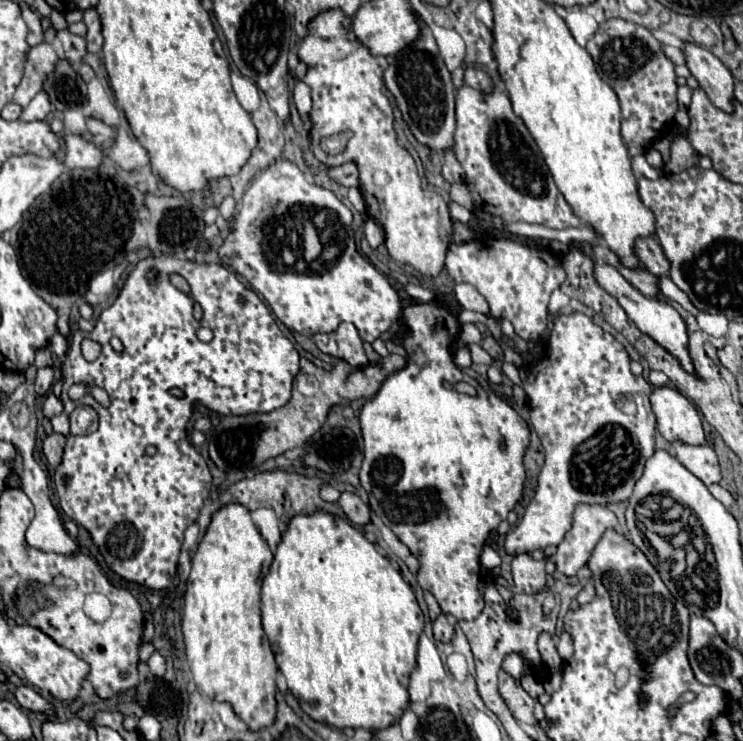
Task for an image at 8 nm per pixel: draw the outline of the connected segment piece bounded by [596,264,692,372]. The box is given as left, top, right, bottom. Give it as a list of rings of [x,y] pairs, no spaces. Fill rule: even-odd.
[[[596,264],[596,280],[600,280],[600,286],[602,286],[604,290],[612,292],[612,294],[618,298],[618,302],[620,302],[620,306],[626,310],[628,318],[630,318],[644,334],[648,334],[648,336],[654,338],[660,346],[664,346],[668,352],[672,352],[672,354],[682,362],[684,370],[692,372],[692,360],[690,360],[690,356],[688,356],[686,324],[684,324],[682,316],[680,316],[670,304],[664,304],[664,302],[654,300],[654,298],[642,296],[636,288],[630,286],[630,282],[624,280],[624,276],[622,276],[616,268],[612,268],[612,266],[608,266],[608,264],[602,264],[602,266]]]

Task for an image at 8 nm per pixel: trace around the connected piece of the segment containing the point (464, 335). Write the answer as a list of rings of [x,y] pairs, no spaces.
[[[462,324],[462,332],[460,332],[460,338],[466,342],[466,344],[480,344],[482,336],[480,336],[480,330],[474,326],[474,324]]]

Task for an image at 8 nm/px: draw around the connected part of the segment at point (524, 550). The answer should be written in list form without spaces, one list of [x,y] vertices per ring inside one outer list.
[[[560,314],[548,338],[548,358],[530,380],[522,382],[530,404],[530,422],[544,446],[546,462],[538,476],[538,486],[528,504],[522,522],[508,532],[506,554],[530,554],[538,548],[556,546],[570,528],[576,504],[614,504],[626,502],[636,480],[642,476],[644,462],[654,452],[656,416],[650,406],[652,384],[644,376],[630,372],[630,356],[626,348],[584,314]]]

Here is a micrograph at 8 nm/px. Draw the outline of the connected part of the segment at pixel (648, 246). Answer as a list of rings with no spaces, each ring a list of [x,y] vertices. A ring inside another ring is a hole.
[[[654,236],[636,238],[634,256],[654,276],[668,276],[668,260],[664,260],[664,254],[660,252],[660,246],[656,244]]]

